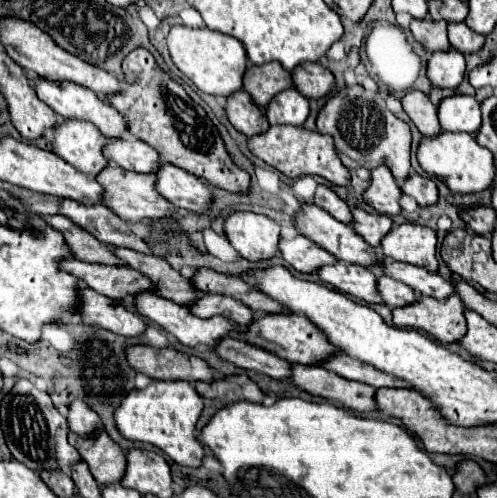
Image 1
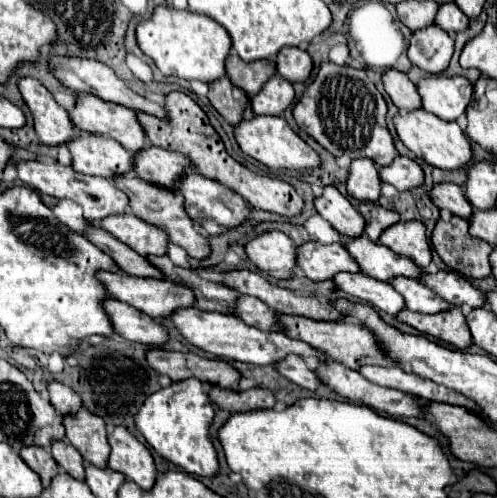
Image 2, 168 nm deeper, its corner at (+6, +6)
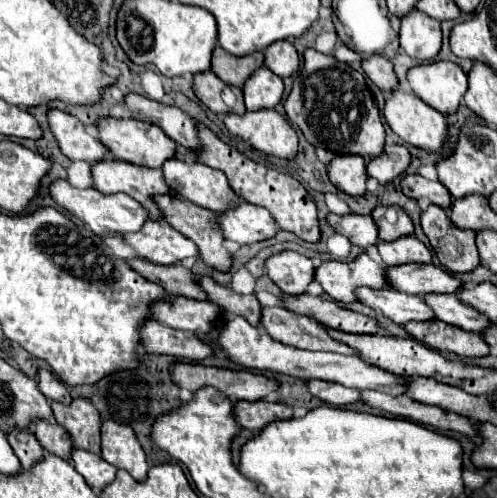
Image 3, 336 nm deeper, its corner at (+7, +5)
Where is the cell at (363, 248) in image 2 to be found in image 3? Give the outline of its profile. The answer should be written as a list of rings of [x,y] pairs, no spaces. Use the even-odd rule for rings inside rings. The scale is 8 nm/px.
[[[428,263],[428,265],[398,265],[386,269],[388,285],[402,293],[424,295],[424,293],[456,293],[462,281],[452,277],[448,271]]]

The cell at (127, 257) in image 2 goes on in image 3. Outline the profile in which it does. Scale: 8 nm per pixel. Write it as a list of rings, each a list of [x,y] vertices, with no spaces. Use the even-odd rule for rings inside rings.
[[[142,257],[128,259],[128,265],[132,265],[132,269],[136,269],[136,273],[140,273],[144,279],[158,283],[172,295],[184,295],[190,299],[206,299],[206,293],[198,287],[196,277],[192,275],[190,269],[184,269],[178,265],[156,265]]]

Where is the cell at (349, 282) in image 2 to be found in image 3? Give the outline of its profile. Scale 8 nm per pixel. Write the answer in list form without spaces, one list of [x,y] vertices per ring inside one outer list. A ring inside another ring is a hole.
[[[360,287],[360,289],[356,289],[356,297],[360,303],[364,303],[376,311],[382,311],[388,319],[392,319],[398,325],[404,325],[408,321],[434,319],[432,309],[424,303],[422,297],[412,297],[412,295],[400,293],[390,287],[384,287],[384,289]]]

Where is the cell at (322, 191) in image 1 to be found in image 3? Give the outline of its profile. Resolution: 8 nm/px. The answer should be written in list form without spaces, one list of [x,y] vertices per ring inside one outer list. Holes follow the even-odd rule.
[[[328,213],[326,221],[330,223],[330,227],[336,233],[344,235],[352,245],[368,247],[370,243],[378,243],[376,223],[368,215],[358,215],[358,213],[336,215],[336,213]]]

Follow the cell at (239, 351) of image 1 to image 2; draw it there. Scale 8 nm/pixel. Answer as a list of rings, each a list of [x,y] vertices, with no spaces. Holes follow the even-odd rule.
[[[289,356],[289,360],[275,364],[275,368],[291,382],[299,384],[301,388],[307,388],[311,392],[315,392],[321,386],[321,380],[317,378],[317,374],[313,370],[307,368],[305,360],[301,360],[299,356]]]

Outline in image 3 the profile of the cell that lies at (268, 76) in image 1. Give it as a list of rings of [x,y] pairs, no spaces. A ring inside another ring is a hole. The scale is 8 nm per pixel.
[[[216,47],[212,53],[212,71],[228,85],[242,87],[256,69],[264,65],[264,53],[252,53],[246,57],[232,57],[224,49]]]

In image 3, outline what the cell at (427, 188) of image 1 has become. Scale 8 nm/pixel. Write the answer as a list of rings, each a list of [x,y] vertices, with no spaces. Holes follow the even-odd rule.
[[[386,145],[384,153],[366,163],[366,171],[370,177],[378,179],[382,185],[406,173],[410,165],[410,153],[404,145]]]

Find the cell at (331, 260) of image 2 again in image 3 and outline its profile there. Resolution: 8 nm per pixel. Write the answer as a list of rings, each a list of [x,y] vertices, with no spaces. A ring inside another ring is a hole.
[[[366,253],[358,255],[356,259],[344,263],[344,261],[322,261],[322,265],[316,267],[314,279],[322,285],[322,289],[340,303],[356,301],[354,289],[356,287],[372,287],[382,289],[388,285],[384,279],[384,267],[376,261],[372,261]]]

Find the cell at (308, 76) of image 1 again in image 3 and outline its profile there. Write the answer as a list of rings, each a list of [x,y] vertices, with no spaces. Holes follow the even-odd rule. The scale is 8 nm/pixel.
[[[284,39],[284,41],[276,41],[272,43],[266,51],[264,51],[264,65],[274,71],[276,75],[280,75],[282,79],[294,75],[300,69],[300,57],[296,47],[292,45],[292,41]]]

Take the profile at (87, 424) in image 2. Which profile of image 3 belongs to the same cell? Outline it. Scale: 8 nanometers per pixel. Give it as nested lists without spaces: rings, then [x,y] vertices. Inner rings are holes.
[[[74,399],[72,405],[52,403],[56,421],[70,433],[74,447],[100,455],[100,425],[102,419],[88,399]]]

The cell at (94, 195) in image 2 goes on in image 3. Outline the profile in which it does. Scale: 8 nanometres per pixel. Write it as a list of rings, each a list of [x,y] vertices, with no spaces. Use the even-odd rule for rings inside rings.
[[[64,179],[52,181],[48,185],[48,193],[56,201],[56,205],[60,205],[64,211],[68,211],[74,217],[78,217],[80,221],[84,221],[96,235],[102,233],[104,229],[108,229],[112,233],[132,233],[132,231],[138,231],[142,227],[142,223],[146,221],[144,207],[136,199],[132,199],[132,197],[128,197],[124,193],[106,195],[106,193],[100,193],[98,189],[94,189],[94,187],[76,189]]]

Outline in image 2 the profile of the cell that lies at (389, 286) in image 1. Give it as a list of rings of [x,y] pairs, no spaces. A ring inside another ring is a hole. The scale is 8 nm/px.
[[[397,278],[393,280],[393,288],[405,296],[407,308],[413,312],[423,312],[423,314],[437,314],[437,312],[447,312],[453,308],[449,302],[445,302],[441,296],[437,296],[429,286],[421,284],[419,280],[409,280],[409,278]]]

